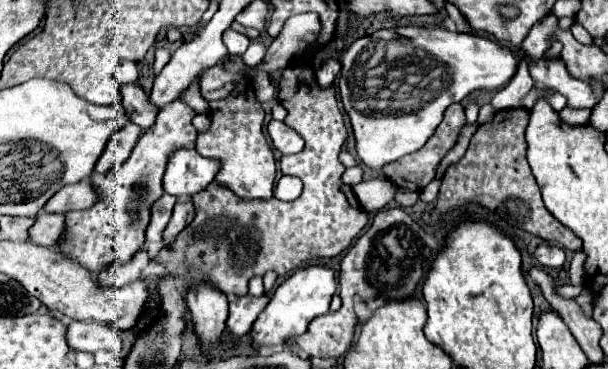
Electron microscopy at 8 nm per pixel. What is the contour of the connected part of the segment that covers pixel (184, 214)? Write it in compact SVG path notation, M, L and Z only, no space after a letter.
M190 200L186 202L176 202L174 206L174 214L166 226L166 234L162 234L162 242L166 248L172 246L172 242L176 240L176 236L194 220L194 204Z

